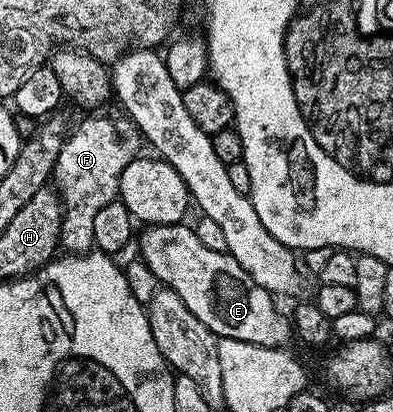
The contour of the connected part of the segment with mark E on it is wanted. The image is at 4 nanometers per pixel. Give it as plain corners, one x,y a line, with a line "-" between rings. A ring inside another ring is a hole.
185,222
150,224
140,229
139,259
148,266
151,274
155,274
155,278
164,287
175,290
175,294
183,298
183,306
187,306
187,310
191,310
191,314
195,314
195,318
199,318
199,322
203,322
203,326
207,326
207,330
211,330
214,336
222,340
251,342
255,346
288,349
289,343
294,343
295,340
293,322
286,313
284,316
277,309
278,301
273,293
263,290
263,286
259,286
259,282
255,282
255,278
251,278
251,274
247,274
247,270
243,270
243,266
239,266
239,262
235,262
235,258
228,252
210,250
208,246
203,246
203,242
199,242
196,231
190,225
188,228
187,225
188,223

